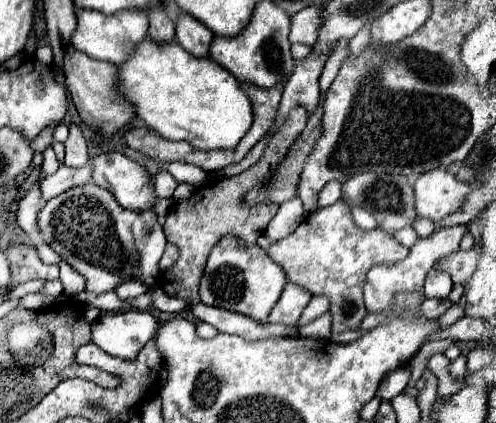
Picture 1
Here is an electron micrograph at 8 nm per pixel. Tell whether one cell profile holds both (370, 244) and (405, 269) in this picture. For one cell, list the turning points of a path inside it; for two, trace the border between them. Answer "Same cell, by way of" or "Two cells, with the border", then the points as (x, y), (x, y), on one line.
Two cells, with the border (367, 313), (363, 299), (363, 287), (368, 270), (376, 264), (394, 263), (404, 260), (410, 253), (410, 248)

